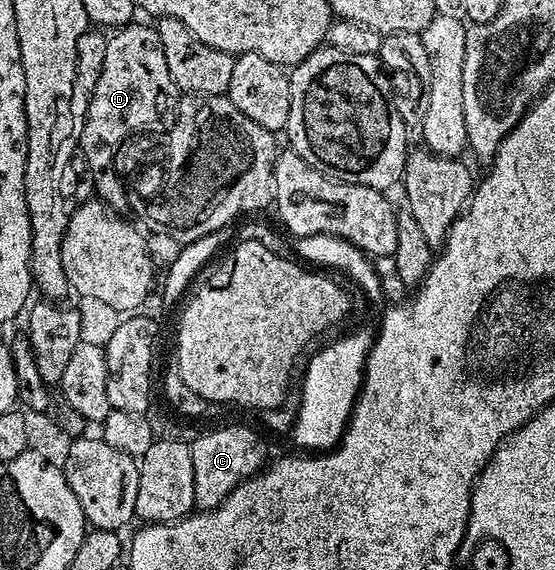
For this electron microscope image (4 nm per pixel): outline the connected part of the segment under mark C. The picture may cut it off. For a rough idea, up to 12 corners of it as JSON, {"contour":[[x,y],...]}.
{"contour":[[249,427],[189,443],[195,504],[218,507],[266,466]]}

